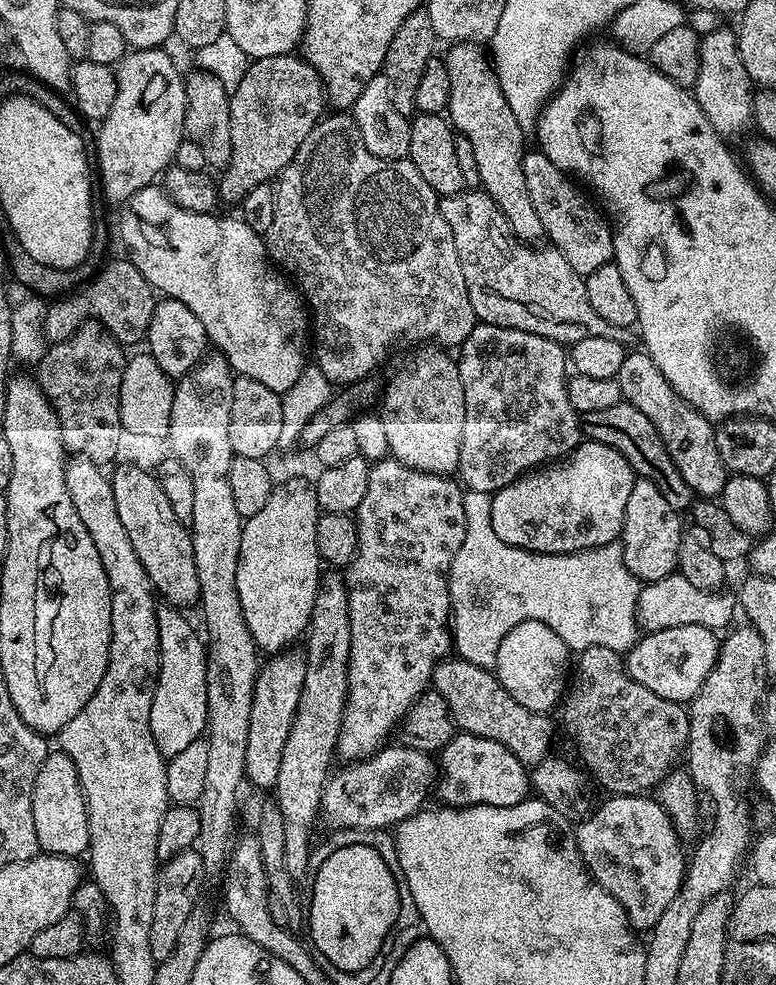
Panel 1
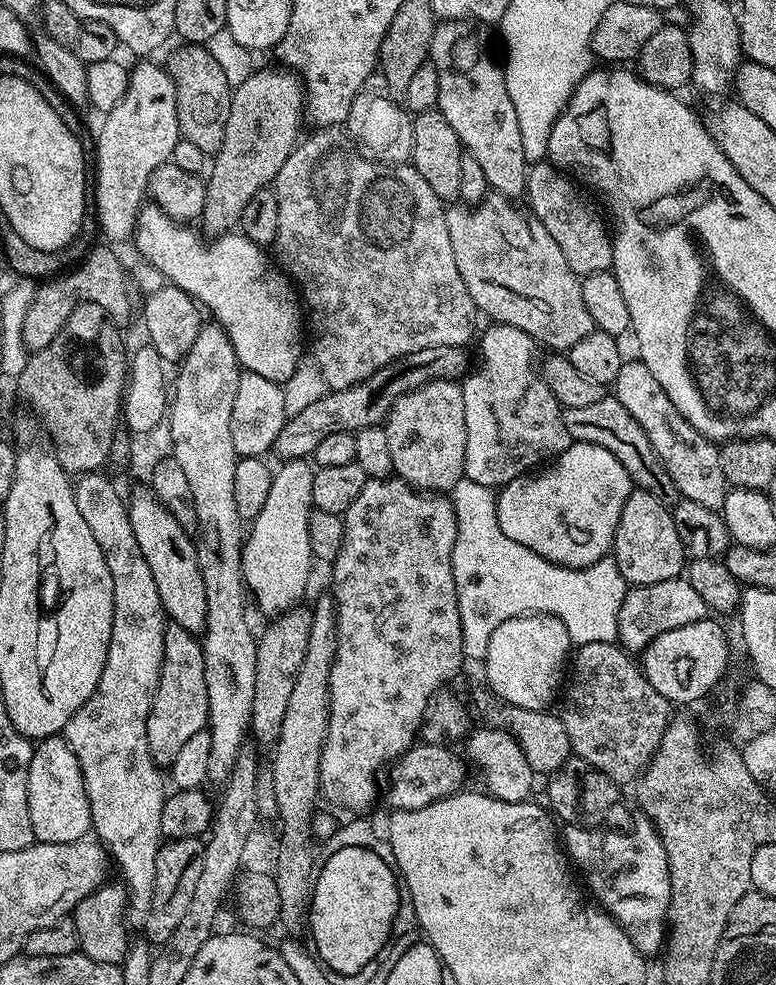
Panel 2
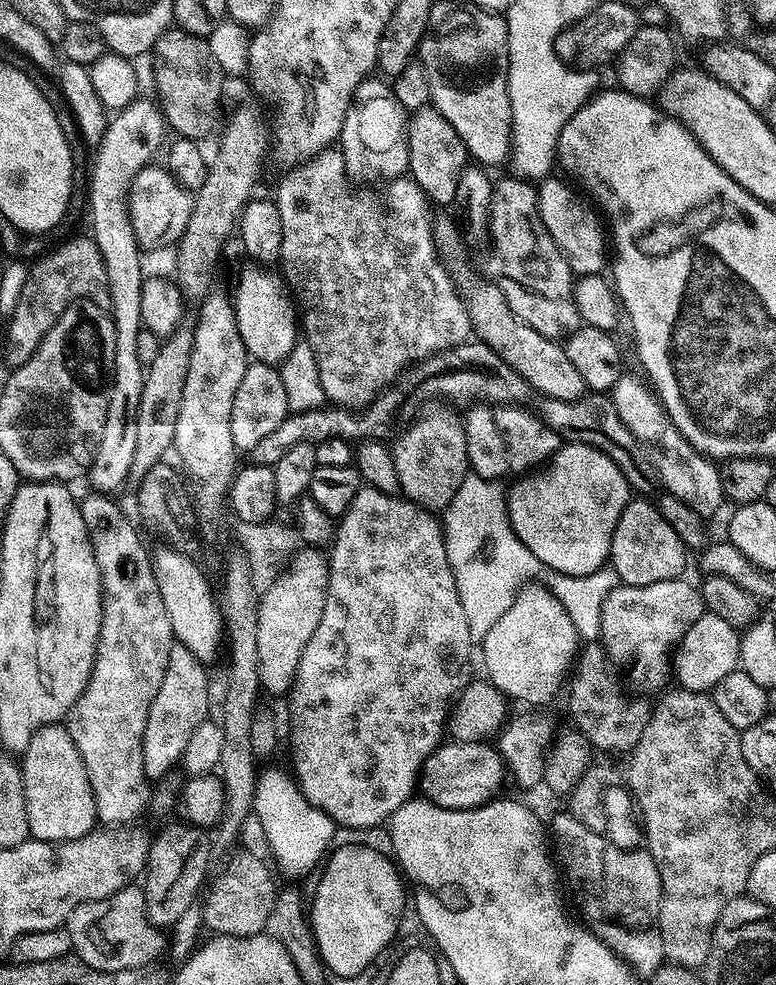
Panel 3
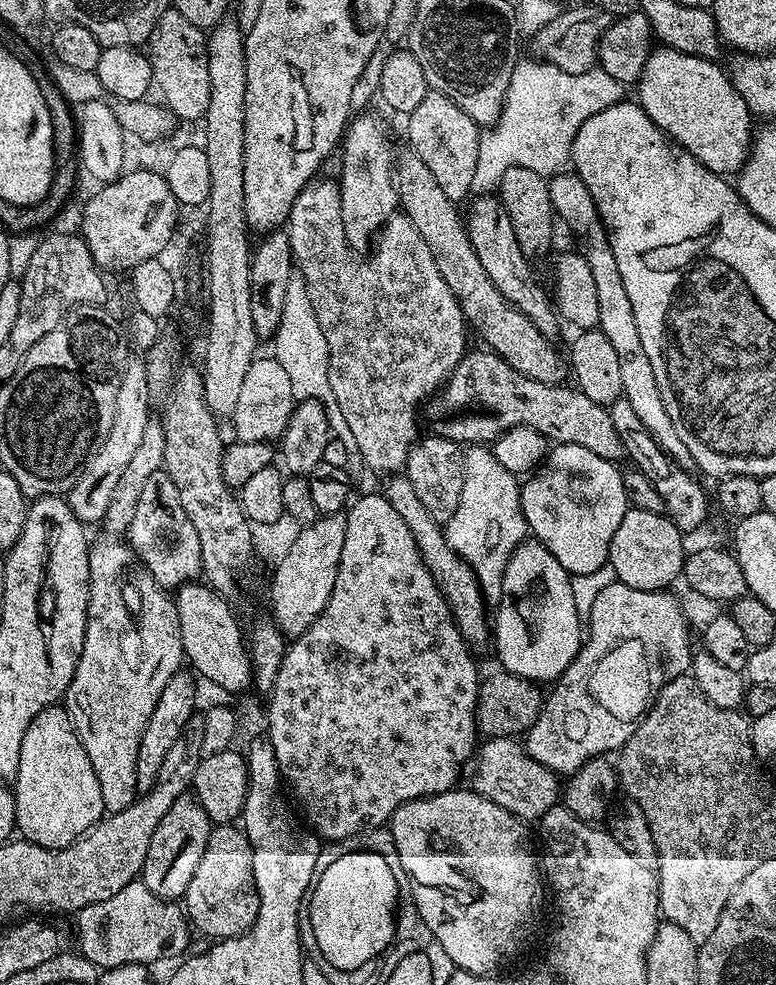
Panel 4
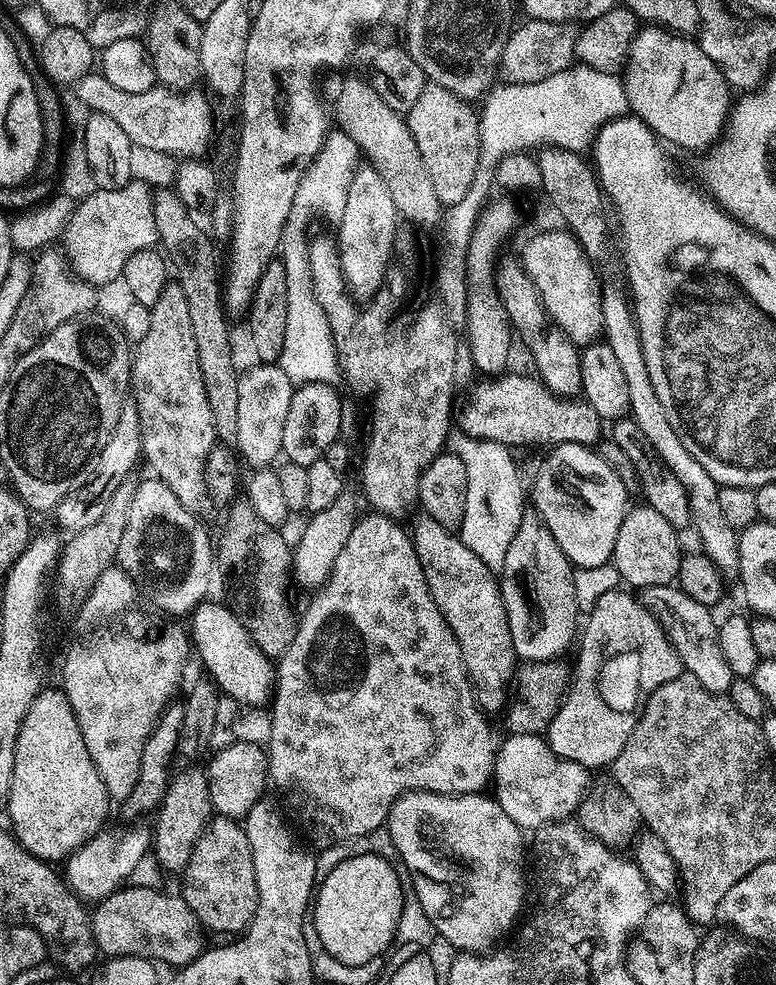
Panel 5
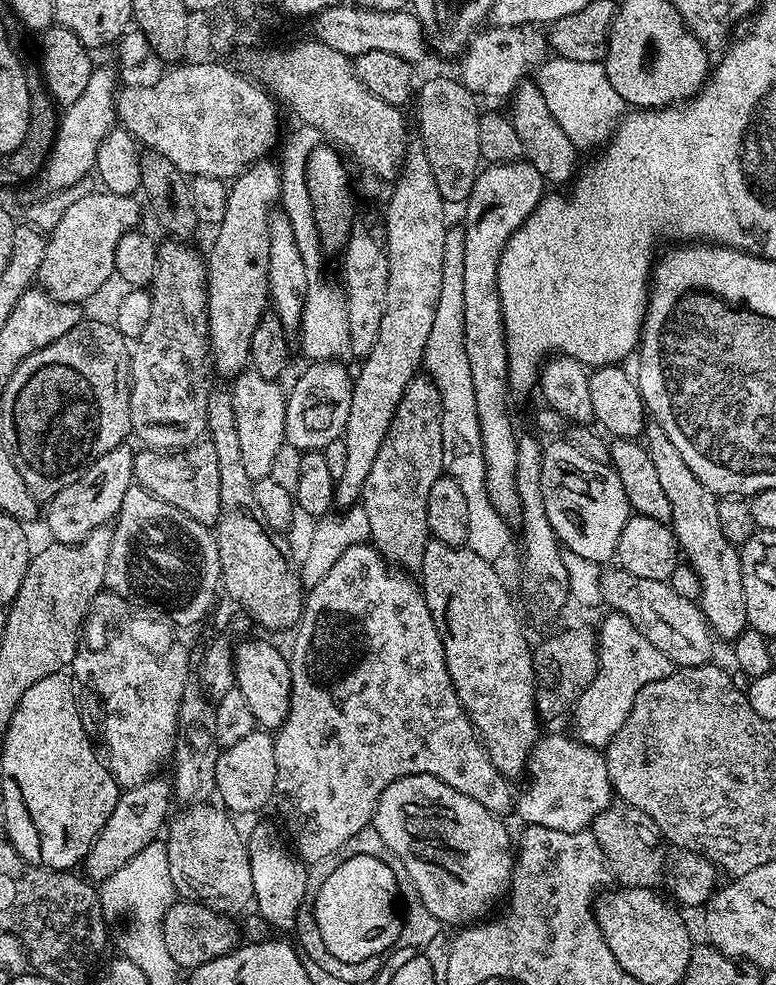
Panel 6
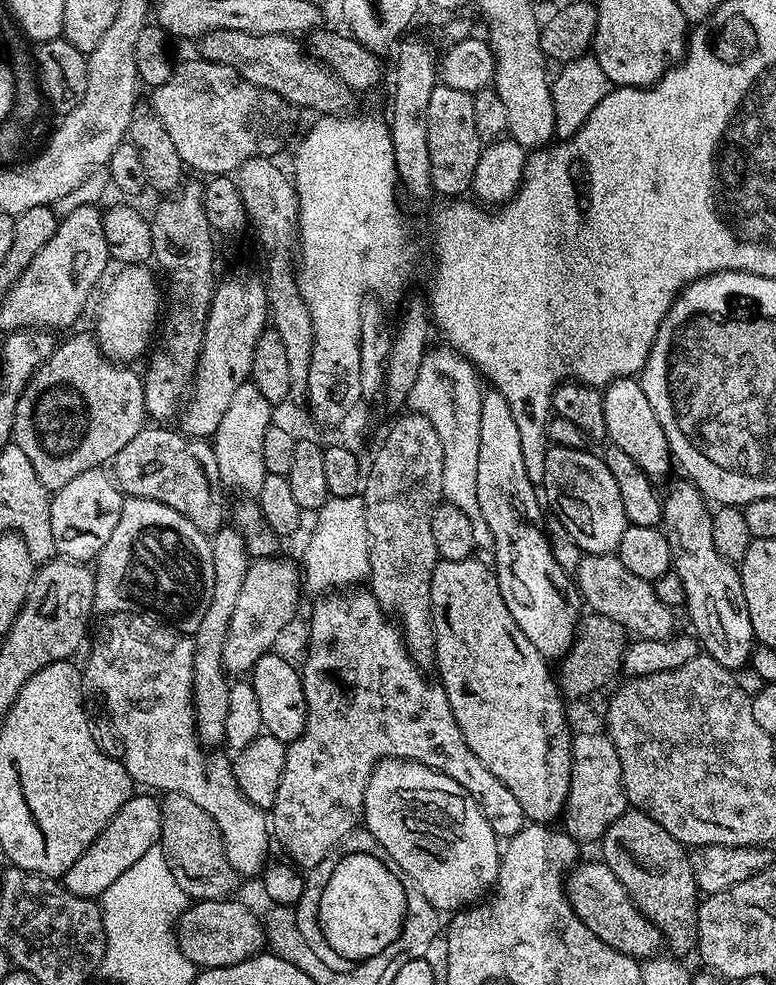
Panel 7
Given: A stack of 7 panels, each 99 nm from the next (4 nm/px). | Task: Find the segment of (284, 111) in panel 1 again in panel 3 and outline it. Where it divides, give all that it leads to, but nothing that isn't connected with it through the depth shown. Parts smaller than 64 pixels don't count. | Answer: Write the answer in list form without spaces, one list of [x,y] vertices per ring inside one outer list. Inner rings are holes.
[[[252,108],[237,110],[220,140],[216,160],[211,161],[206,182],[194,193],[190,222],[175,245],[176,273],[174,279],[189,305],[199,305],[214,290],[216,271],[225,259],[224,248],[237,231],[240,215],[248,201],[253,199],[256,179],[260,176],[260,163],[270,152],[270,132]]]

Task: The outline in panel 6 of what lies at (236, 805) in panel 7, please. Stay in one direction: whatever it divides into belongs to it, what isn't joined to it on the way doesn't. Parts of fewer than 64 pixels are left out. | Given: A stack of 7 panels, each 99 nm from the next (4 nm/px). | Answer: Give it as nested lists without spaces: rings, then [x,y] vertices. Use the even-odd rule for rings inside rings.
[[[126,646],[115,650],[116,652],[87,652],[87,650],[81,651],[77,655],[74,665],[74,672],[77,677],[89,676],[92,679],[92,684],[96,687],[96,692],[100,696],[104,696],[104,744],[108,747],[108,757],[106,756],[106,763],[109,772],[112,773],[112,777],[115,778],[116,783],[120,785],[121,789],[133,788],[138,786],[144,780],[153,779],[157,775],[156,772],[160,768],[160,763],[164,759],[173,755],[176,746],[176,719],[178,718],[178,706],[182,702],[182,694],[184,693],[184,684],[178,678],[178,670],[169,662],[157,662],[152,660],[152,656],[146,655],[145,652],[139,652],[138,646]]]

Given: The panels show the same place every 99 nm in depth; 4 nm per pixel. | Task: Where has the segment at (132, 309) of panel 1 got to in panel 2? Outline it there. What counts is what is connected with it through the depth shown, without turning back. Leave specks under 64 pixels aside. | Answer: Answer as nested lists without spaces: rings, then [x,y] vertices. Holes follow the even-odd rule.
[[[93,246],[83,257],[84,264],[77,266],[73,272],[53,275],[39,285],[26,312],[22,325],[22,342],[29,353],[46,350],[54,338],[66,327],[66,318],[80,304],[97,304],[108,314],[112,323],[124,326],[132,316],[132,284],[124,273],[124,264],[108,248]]]

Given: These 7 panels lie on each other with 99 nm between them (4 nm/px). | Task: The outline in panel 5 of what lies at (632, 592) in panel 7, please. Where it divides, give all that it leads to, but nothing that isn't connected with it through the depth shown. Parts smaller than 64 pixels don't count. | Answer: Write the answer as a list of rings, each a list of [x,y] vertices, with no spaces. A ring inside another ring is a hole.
[[[674,584],[641,589],[640,596],[642,596],[640,597],[642,605],[662,626],[663,632],[674,646],[679,660],[683,662],[685,671],[701,682],[706,690],[710,690],[712,693],[727,693],[736,677],[722,653],[719,643],[719,625],[711,608],[702,606],[700,602],[690,598]]]

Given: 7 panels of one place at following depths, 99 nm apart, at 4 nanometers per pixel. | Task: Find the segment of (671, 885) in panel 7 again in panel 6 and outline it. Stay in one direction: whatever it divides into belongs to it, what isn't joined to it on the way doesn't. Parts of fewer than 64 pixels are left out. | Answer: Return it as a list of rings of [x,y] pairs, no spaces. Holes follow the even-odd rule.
[[[623,802],[613,803],[612,807],[602,810],[598,818],[594,818],[591,832],[604,855],[604,863],[608,865],[611,875],[620,879],[621,885],[629,888],[655,889],[656,883],[666,876],[666,841],[660,835],[660,828],[642,810]]]

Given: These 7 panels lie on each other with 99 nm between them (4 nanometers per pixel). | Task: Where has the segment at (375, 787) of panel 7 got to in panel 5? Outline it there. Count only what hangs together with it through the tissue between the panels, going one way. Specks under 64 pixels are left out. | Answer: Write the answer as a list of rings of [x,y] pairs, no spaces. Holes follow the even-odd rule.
[[[406,792],[394,801],[388,810],[386,827],[396,847],[399,862],[405,863],[412,873],[414,890],[417,892],[418,901],[422,904],[430,922],[436,927],[436,931],[442,938],[453,944],[456,950],[463,950],[468,954],[480,954],[491,949],[495,940],[500,940],[508,931],[513,931],[517,923],[516,915],[524,904],[524,864],[526,868],[526,836],[525,833],[502,810],[500,801],[488,794],[477,794],[475,796],[443,796],[437,792]]]

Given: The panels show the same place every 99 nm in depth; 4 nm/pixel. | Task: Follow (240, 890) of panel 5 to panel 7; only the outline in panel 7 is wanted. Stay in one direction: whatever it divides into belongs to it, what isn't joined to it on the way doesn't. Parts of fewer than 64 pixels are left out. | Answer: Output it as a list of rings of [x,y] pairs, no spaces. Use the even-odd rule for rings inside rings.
[[[165,792],[160,800],[162,814],[162,830],[158,847],[164,851],[168,859],[170,874],[174,874],[174,882],[182,886],[182,890],[193,901],[222,900],[233,895],[232,887],[238,883],[238,877],[226,858],[224,839],[210,814],[198,806],[198,802],[190,802],[184,792]]]

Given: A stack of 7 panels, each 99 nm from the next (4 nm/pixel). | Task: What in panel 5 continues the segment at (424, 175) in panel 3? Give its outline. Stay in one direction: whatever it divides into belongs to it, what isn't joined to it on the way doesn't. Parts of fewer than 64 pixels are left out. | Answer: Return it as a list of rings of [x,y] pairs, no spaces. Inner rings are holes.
[[[428,82],[425,83],[422,94],[418,94],[418,102],[410,106],[406,119],[410,134],[414,134],[414,142],[418,145],[418,154],[422,154],[422,166],[426,166],[430,183],[438,193],[440,205],[462,202],[462,197],[470,190],[470,182],[474,182],[474,174],[480,168],[480,118],[477,109],[458,94]]]

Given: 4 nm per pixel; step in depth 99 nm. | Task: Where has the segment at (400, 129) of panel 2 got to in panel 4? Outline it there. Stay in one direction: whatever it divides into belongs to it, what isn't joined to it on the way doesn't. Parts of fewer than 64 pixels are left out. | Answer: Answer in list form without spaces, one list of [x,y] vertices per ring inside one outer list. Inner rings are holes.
[[[353,115],[342,137],[342,152],[343,148],[344,165],[341,166],[338,177],[342,226],[352,249],[367,249],[387,220],[398,212],[394,155],[388,149],[388,140],[384,137],[384,124],[376,116]]]

